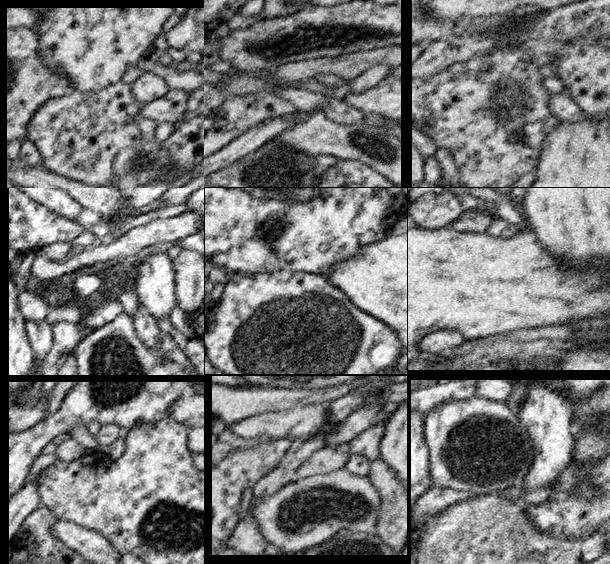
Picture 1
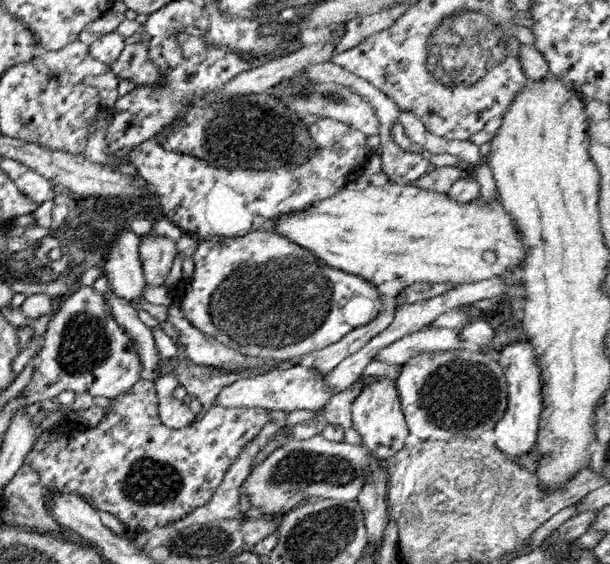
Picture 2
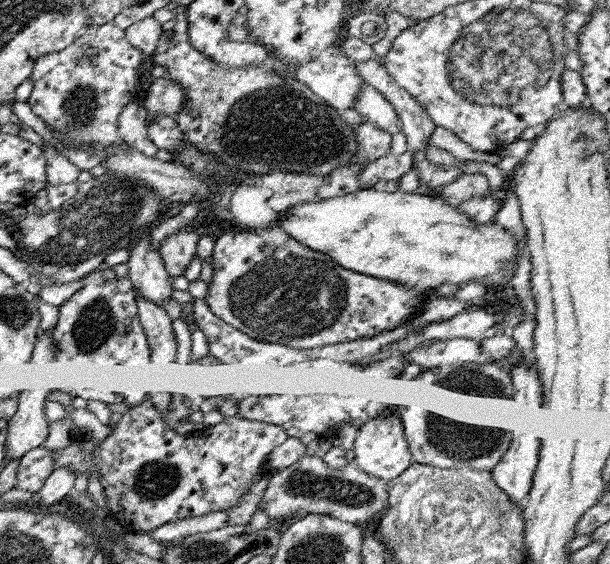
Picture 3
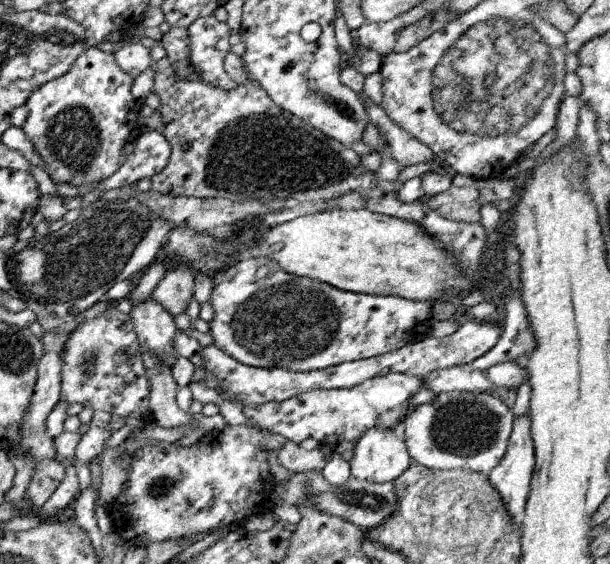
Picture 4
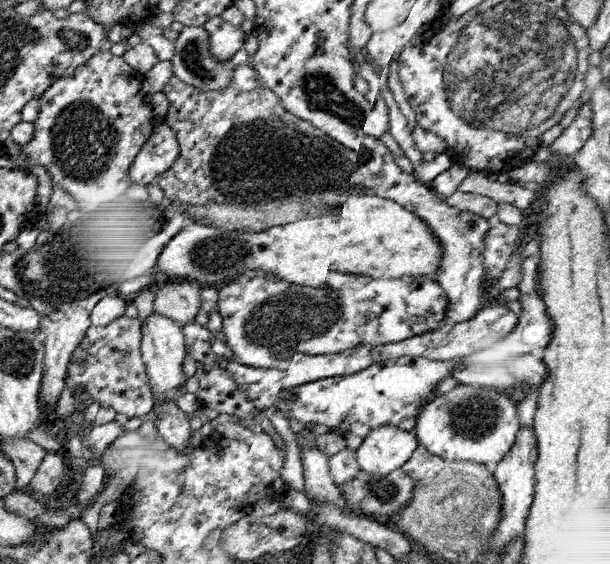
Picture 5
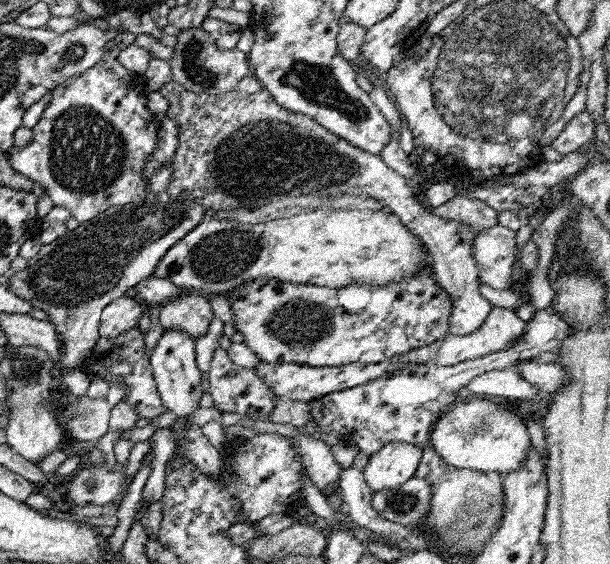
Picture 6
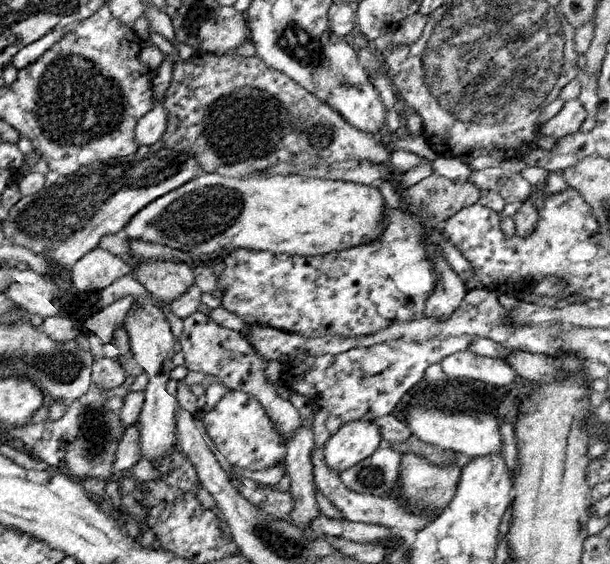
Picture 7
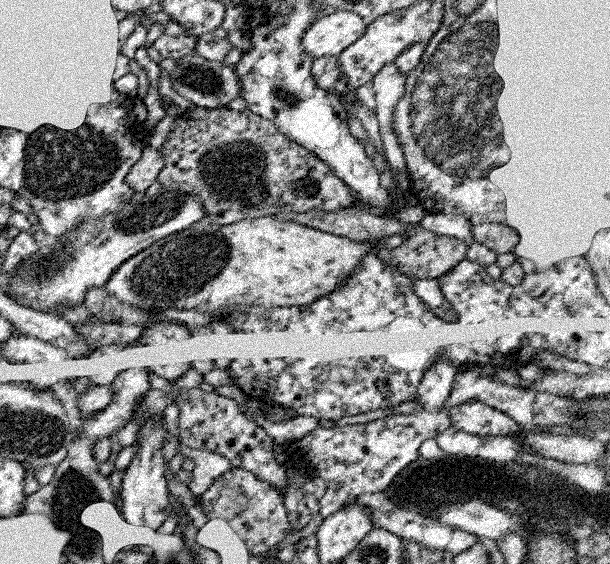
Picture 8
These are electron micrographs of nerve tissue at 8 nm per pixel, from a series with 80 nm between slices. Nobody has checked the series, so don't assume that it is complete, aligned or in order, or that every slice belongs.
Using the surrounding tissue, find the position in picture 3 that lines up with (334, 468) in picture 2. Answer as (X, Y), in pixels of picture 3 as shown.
(334, 488)

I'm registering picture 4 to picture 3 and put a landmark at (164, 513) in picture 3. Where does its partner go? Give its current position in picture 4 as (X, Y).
(164, 525)

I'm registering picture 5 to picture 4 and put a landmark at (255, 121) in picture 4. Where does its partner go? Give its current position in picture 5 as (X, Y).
(261, 124)

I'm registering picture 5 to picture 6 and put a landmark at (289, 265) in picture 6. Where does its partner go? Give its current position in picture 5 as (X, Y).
(284, 268)

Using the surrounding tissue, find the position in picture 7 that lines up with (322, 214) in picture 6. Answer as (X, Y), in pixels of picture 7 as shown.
(304, 180)

